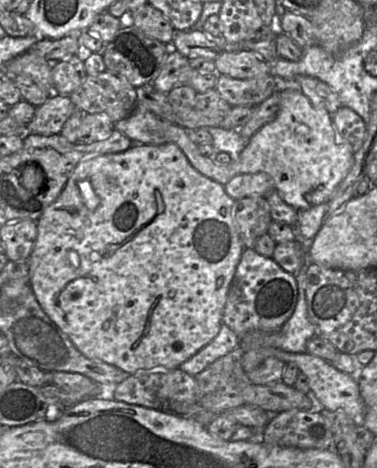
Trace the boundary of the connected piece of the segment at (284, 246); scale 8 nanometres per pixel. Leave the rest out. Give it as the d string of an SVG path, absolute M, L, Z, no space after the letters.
M300 235L294 240L277 243L271 258L293 275L306 270L311 263L308 258L308 242L303 241Z

